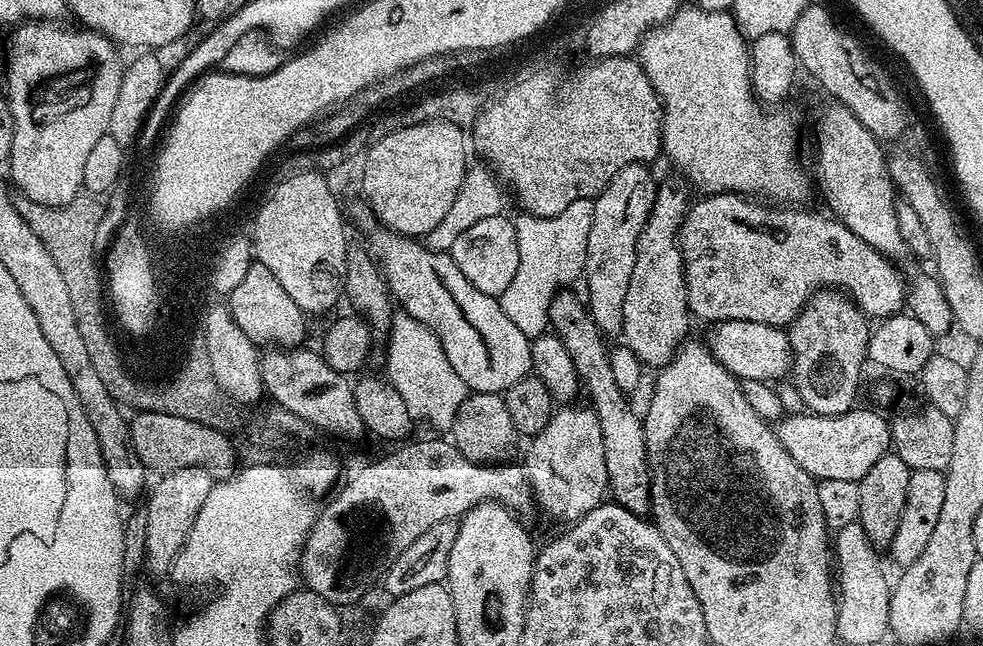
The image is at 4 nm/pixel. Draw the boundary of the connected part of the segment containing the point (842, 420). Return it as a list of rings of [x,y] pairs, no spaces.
[[[857,406],[841,416],[818,416],[815,414],[785,414],[775,421],[774,431],[778,442],[786,446],[786,454],[806,470],[812,479],[848,479],[859,482],[878,462],[878,458],[889,455],[892,445],[892,429],[889,421],[876,412]]]

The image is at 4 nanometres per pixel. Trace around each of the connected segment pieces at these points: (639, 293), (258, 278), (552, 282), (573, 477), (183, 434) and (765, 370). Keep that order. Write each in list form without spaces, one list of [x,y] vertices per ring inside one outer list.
[[[661,183],[657,187],[653,209],[638,238],[634,272],[622,305],[623,343],[634,350],[641,365],[649,364],[652,370],[669,364],[689,335],[688,291],[680,249],[680,227],[689,207],[690,199],[678,185]]]
[[[258,262],[252,263],[250,270],[246,270],[246,278],[242,278],[240,285],[227,297],[226,307],[232,311],[234,322],[242,326],[246,338],[253,340],[257,346],[275,346],[287,350],[305,343],[305,312],[298,302],[294,302],[294,298],[290,298],[290,294],[286,294],[286,290],[282,290],[278,278],[274,278],[274,274],[270,274],[270,270]]]
[[[592,200],[570,202],[570,206],[566,206],[566,210],[553,216],[520,214],[520,217],[515,217],[516,237],[518,246],[522,249],[522,255],[518,262],[518,274],[514,274],[510,286],[506,286],[506,290],[502,290],[498,299],[506,318],[510,318],[510,322],[514,322],[514,326],[518,326],[518,330],[522,330],[522,334],[535,338],[545,335],[549,331],[550,302],[556,293],[561,291],[563,284],[560,283],[563,282],[564,276],[570,275],[571,272],[583,273],[586,266],[587,242],[593,225],[593,217],[594,204]]]
[[[574,405],[553,411],[546,427],[531,437],[531,445],[522,458],[537,507],[568,524],[575,523],[603,503],[608,492],[601,423],[591,407]]]
[[[136,412],[133,417],[130,420],[132,445],[145,468],[157,468],[160,474],[180,468],[206,468],[216,478],[227,477],[233,471],[236,452],[225,433],[202,426],[202,422],[190,422],[190,418],[174,418],[174,414]]]
[[[722,320],[711,325],[712,333],[706,337],[706,343],[708,349],[712,351],[712,357],[718,361],[722,366],[726,366],[726,370],[730,370],[730,374],[734,374],[736,379],[743,382],[748,379],[758,379],[767,382],[780,382],[785,379],[792,371],[792,351],[790,350],[790,342],[788,341],[787,331],[783,327],[775,328],[769,324],[763,324],[762,322],[738,322],[737,320]]]

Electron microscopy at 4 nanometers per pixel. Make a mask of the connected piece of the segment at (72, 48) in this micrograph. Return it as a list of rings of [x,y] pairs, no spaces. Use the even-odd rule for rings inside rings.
[[[52,22],[21,23],[10,38],[18,38],[20,44],[24,42],[22,48],[6,52],[7,115],[12,125],[12,149],[6,167],[12,171],[11,183],[20,187],[19,195],[42,206],[66,206],[81,195],[82,166],[98,138],[108,135],[110,113],[114,111],[126,67],[123,59],[114,60],[118,48],[111,39],[105,44],[96,44],[92,31],[83,26],[56,27],[60,26]],[[96,48],[104,50],[104,56],[92,56]],[[90,60],[104,60],[96,76],[92,76],[90,66],[86,66]]]

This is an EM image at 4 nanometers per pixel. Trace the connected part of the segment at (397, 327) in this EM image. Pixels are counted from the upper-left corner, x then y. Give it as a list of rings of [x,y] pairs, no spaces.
[[[398,312],[392,320],[386,342],[387,379],[398,390],[412,420],[418,424],[424,422],[436,430],[449,431],[468,389],[455,373],[437,336],[413,316]]]

